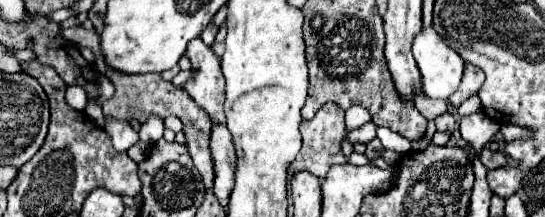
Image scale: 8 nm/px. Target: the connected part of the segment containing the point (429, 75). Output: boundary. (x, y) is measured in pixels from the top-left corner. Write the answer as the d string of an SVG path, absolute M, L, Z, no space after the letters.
M432 27L416 35L412 53L422 73L424 93L432 99L448 99L460 85L464 69L462 57L452 51Z

